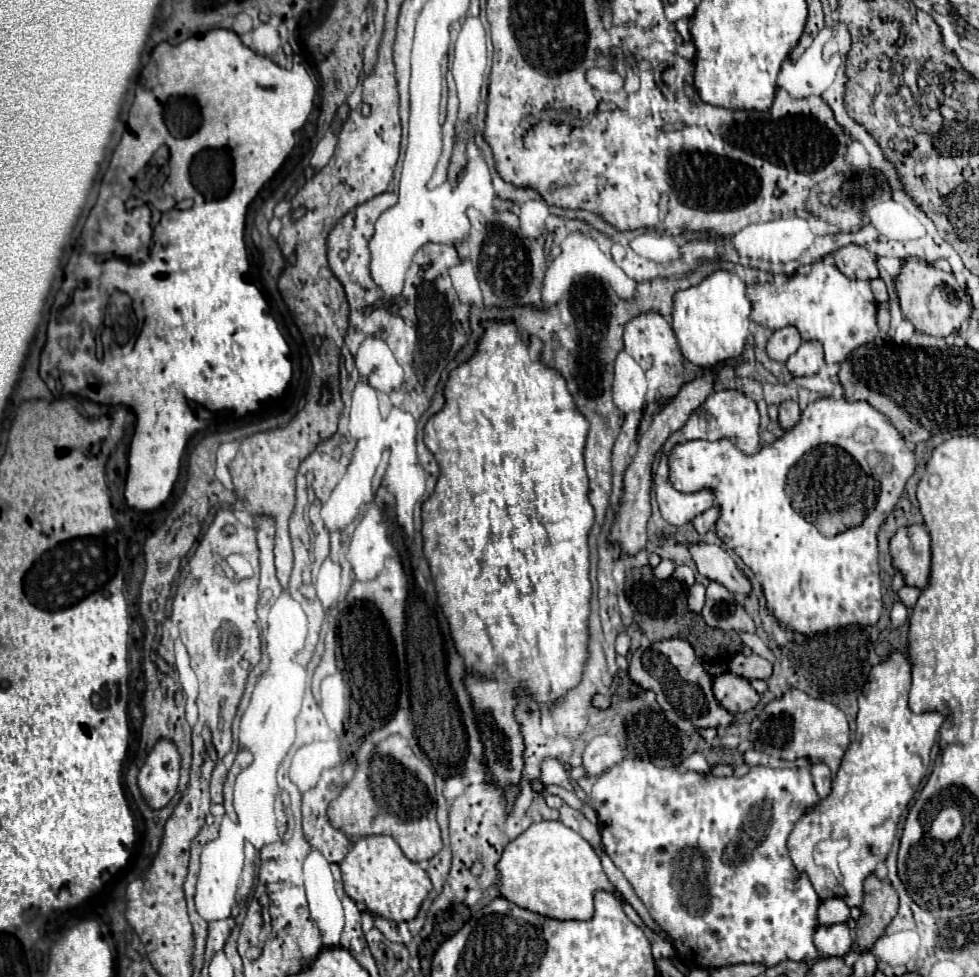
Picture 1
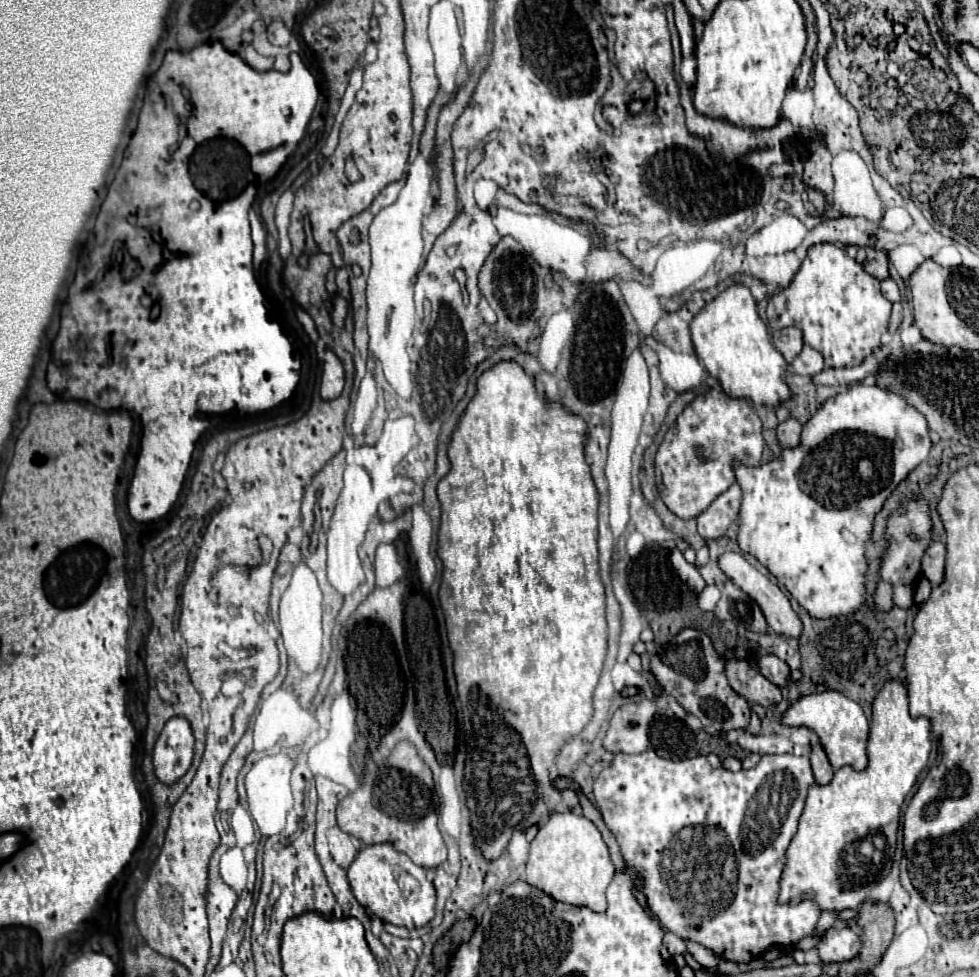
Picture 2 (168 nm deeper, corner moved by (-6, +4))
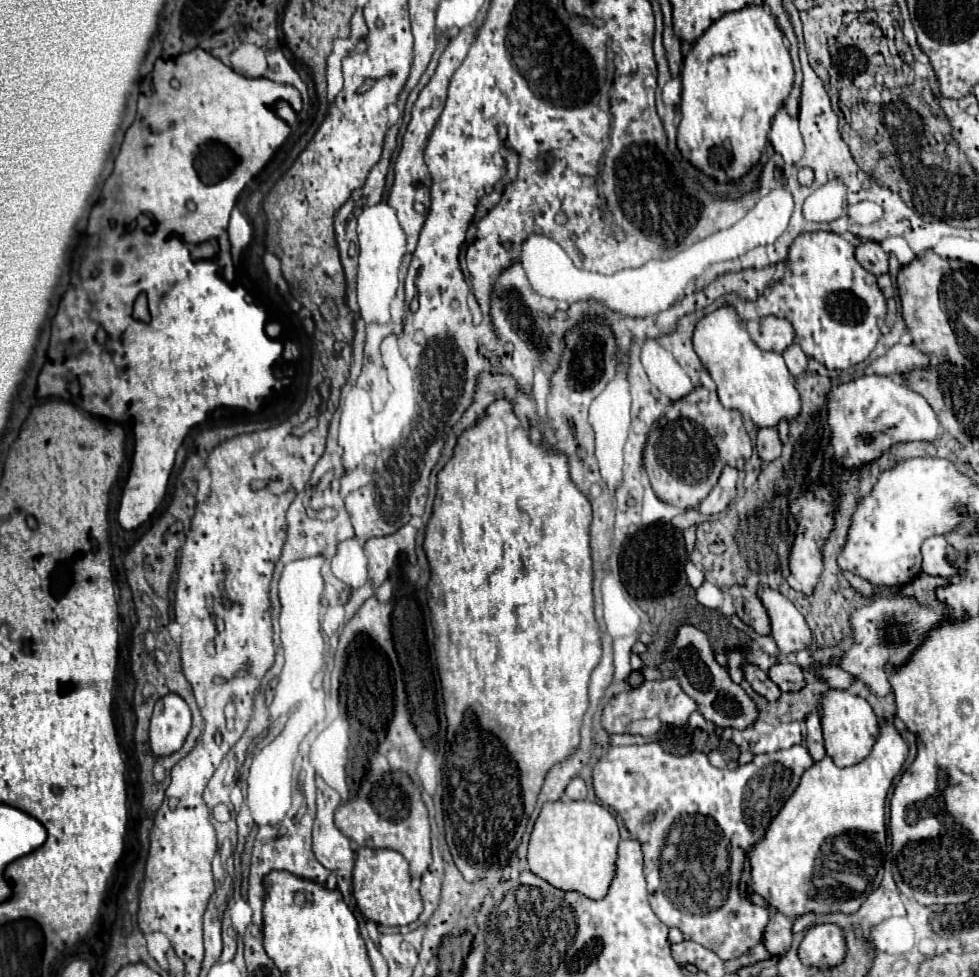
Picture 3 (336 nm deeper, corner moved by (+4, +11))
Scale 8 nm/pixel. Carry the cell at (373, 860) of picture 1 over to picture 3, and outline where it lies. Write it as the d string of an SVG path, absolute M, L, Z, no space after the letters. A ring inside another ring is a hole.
M362 847L356 851L354 875L352 875L352 891L358 909L368 921L380 925L410 925L422 913L422 897L410 885L408 861L390 849L370 849Z

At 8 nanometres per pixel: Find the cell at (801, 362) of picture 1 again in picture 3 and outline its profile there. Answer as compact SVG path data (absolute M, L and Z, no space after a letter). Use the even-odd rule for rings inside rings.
M790 345L784 353L784 361L786 361L786 367L788 367L788 371L794 375L794 377L798 377L798 375L802 375L804 371L806 371L806 363L808 363L808 357L806 357L806 353L800 349L800 345Z

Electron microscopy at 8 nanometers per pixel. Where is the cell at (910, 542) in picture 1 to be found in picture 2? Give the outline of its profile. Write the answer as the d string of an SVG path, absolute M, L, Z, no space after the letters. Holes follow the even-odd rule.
M934 540L922 558L922 574L932 582L932 586L938 586L944 580L944 556L946 546L940 540Z

